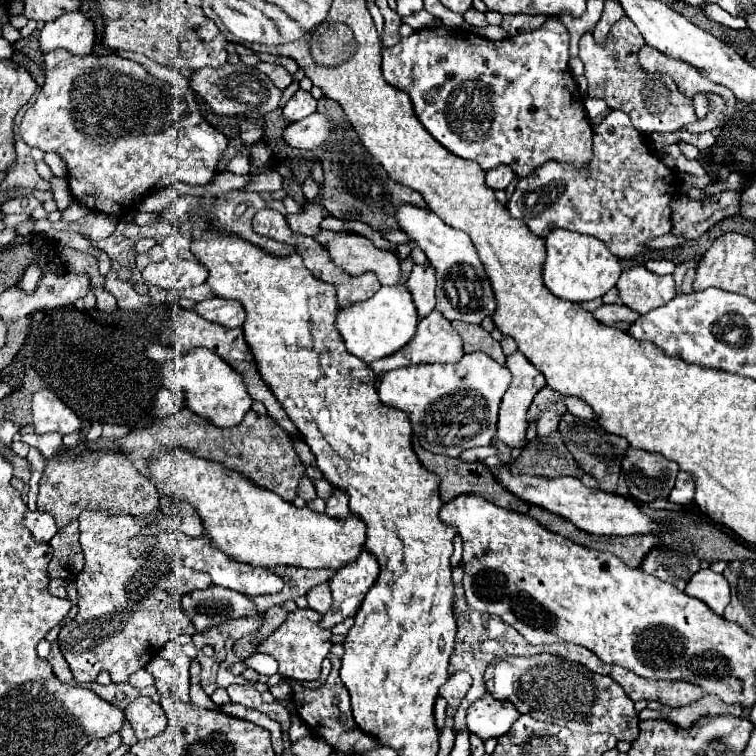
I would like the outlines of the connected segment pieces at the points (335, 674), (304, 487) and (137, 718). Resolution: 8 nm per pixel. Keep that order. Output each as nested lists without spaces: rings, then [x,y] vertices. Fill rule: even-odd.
[[[331,657],[331,665],[333,665],[331,673],[329,673],[327,681],[319,689],[307,689],[299,681],[291,681],[293,703],[295,703],[295,709],[297,709],[297,715],[307,725],[311,735],[321,737],[323,741],[327,741],[339,753],[361,753],[361,751],[369,751],[369,749],[379,747],[379,743],[373,737],[361,733],[361,729],[355,725],[355,721],[351,717],[349,693],[347,693],[343,681],[339,679],[341,659],[339,657]]]
[[[301,477],[299,487],[297,487],[297,495],[299,495],[301,499],[305,499],[305,501],[311,501],[313,497],[317,497],[317,493],[315,493],[315,489],[313,489],[309,477]]]
[[[137,697],[125,709],[125,717],[131,723],[139,741],[145,741],[145,739],[159,735],[167,725],[165,711],[161,709],[159,703],[151,701],[149,697]]]

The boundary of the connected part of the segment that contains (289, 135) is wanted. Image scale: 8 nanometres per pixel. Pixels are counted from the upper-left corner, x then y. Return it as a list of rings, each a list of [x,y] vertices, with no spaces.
[[[313,113],[301,121],[289,123],[283,131],[283,141],[297,149],[317,149],[321,147],[335,131],[335,123],[321,115]]]

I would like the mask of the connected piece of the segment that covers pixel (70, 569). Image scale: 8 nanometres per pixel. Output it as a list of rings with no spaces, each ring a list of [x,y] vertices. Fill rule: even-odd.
[[[73,521],[67,527],[61,527],[51,539],[53,557],[48,566],[49,577],[69,579],[77,577],[83,569],[83,551],[79,545],[79,523]]]

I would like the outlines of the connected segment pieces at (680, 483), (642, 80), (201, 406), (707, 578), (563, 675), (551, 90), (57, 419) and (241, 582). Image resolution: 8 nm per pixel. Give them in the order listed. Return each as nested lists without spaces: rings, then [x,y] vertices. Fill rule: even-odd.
[[[679,471],[677,475],[677,483],[669,495],[669,501],[675,505],[691,505],[693,503],[693,495],[695,495],[695,481],[689,473]]]
[[[623,15],[609,31],[605,43],[595,43],[593,33],[585,33],[579,41],[579,59],[585,63],[585,77],[589,81],[587,95],[603,99],[611,109],[629,115],[633,127],[643,133],[673,133],[697,121],[693,103],[681,95],[675,81],[667,73],[645,73],[637,61],[639,49],[645,45],[639,29]]]
[[[203,347],[189,349],[187,353],[165,361],[161,365],[161,377],[163,387],[171,391],[183,391],[185,407],[189,407],[189,411],[197,413],[199,417],[205,417],[211,425],[217,425],[219,429],[237,425],[253,403],[245,389],[245,383],[241,381],[241,375],[237,375],[231,365],[217,357],[217,353]]]
[[[701,569],[699,573],[695,573],[695,577],[691,577],[691,581],[687,583],[685,593],[703,601],[717,615],[723,615],[729,603],[727,579],[721,573],[715,573],[711,569]]]
[[[551,653],[491,661],[489,669],[485,669],[485,687],[495,699],[511,701],[519,713],[527,713],[545,723],[566,727],[567,721],[579,721],[578,730],[582,732],[607,733],[621,741],[633,741],[639,735],[638,713],[619,683]]]
[[[547,17],[543,27],[531,33],[521,33],[503,41],[487,41],[461,27],[427,27],[397,45],[383,49],[381,71],[389,85],[405,91],[411,97],[415,115],[423,127],[453,155],[471,159],[489,171],[507,165],[523,179],[539,169],[545,161],[571,163],[583,167],[593,157],[593,125],[577,93],[577,83],[567,71],[569,33],[557,17]]]
[[[41,389],[33,395],[33,427],[39,435],[53,431],[69,435],[79,431],[81,419],[51,389]]]
[[[205,535],[201,537],[185,537],[185,549],[179,549],[183,553],[183,561],[185,567],[191,567],[195,571],[205,571],[211,575],[213,585],[219,587],[227,587],[233,589],[237,593],[255,597],[255,595],[267,595],[267,593],[277,593],[283,589],[283,579],[277,577],[273,571],[265,569],[265,567],[253,567],[253,565],[245,565],[239,561],[233,561],[229,555],[225,555],[221,549],[213,549],[213,545],[207,541]]]

